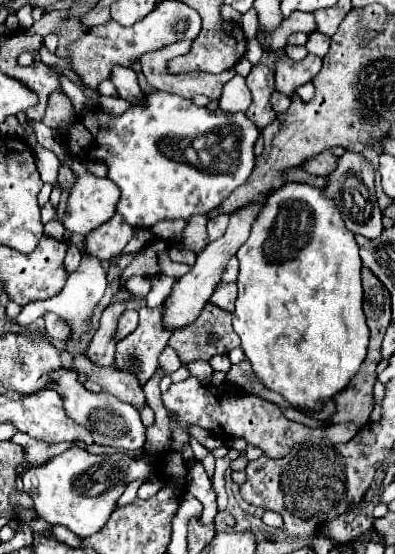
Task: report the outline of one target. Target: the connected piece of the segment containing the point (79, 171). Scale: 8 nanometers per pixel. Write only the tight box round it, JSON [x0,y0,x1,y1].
[32,123,120,235]

